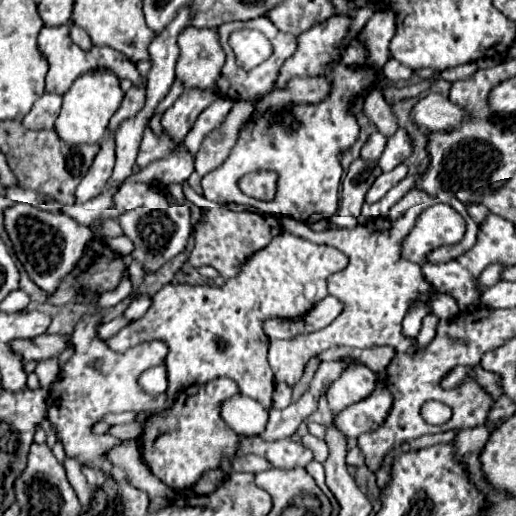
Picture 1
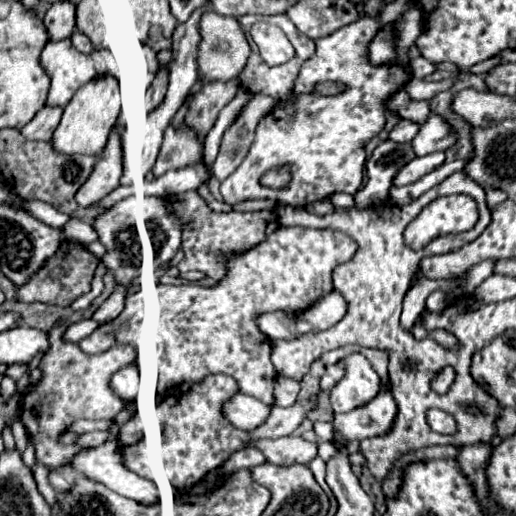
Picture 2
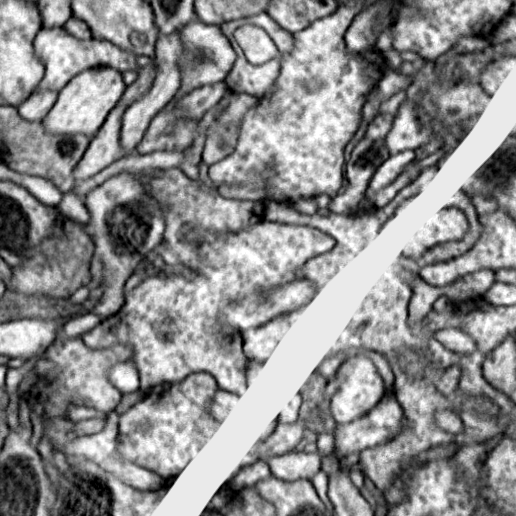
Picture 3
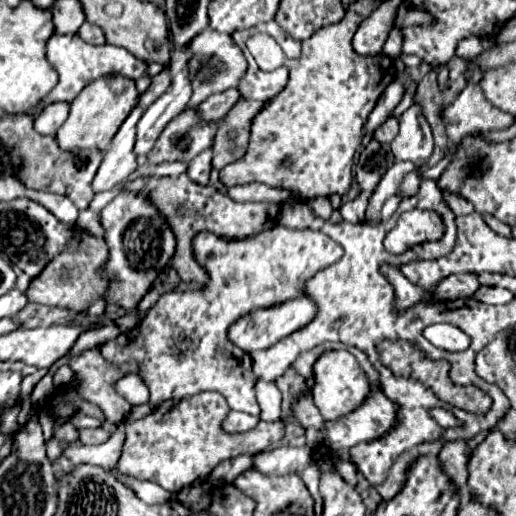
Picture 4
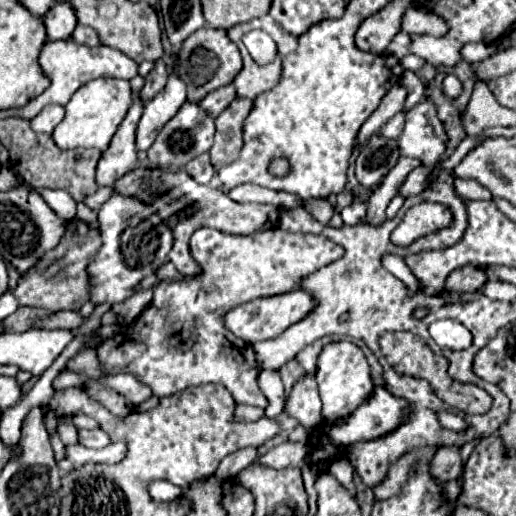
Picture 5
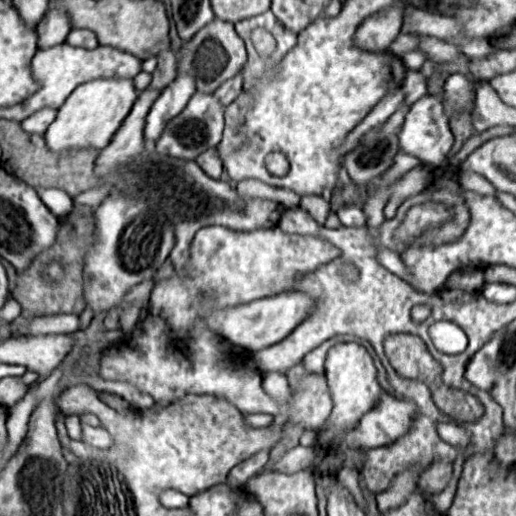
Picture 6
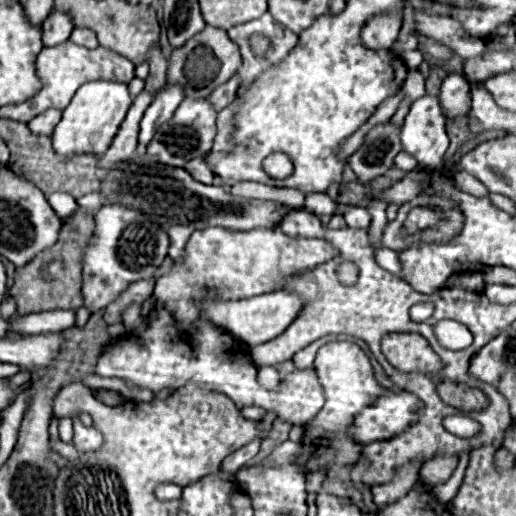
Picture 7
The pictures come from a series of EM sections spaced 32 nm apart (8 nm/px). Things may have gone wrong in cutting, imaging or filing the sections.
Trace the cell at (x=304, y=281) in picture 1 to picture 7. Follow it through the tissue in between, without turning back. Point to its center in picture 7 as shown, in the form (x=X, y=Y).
(x=182, y=347)

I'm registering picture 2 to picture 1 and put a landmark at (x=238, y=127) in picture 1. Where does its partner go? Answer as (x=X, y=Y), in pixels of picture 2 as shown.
(x=258, y=122)

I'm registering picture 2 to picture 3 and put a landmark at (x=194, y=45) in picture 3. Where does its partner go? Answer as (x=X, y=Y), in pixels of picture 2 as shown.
(x=209, y=35)

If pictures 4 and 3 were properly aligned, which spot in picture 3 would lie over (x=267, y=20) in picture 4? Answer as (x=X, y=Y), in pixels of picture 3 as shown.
(x=256, y=10)

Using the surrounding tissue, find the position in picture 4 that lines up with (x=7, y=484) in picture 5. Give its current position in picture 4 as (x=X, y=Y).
(x=0, y=479)

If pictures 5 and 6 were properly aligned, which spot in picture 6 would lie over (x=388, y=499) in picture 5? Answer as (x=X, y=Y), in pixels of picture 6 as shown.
(x=390, y=507)

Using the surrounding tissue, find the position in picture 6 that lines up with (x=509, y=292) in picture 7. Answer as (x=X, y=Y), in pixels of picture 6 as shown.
(x=507, y=292)

